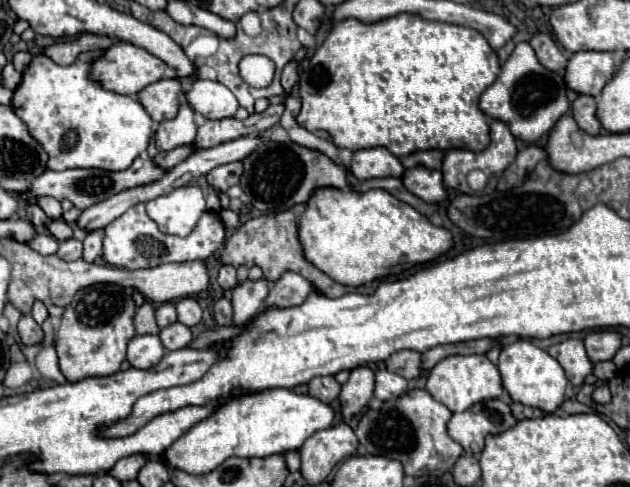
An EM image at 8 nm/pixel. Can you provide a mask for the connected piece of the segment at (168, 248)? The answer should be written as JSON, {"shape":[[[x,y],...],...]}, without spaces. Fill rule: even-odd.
{"shape":[[[134,204],[130,210],[126,210],[122,216],[118,216],[114,222],[110,222],[104,228],[104,240],[102,240],[102,260],[110,266],[118,268],[152,268],[160,266],[164,262],[186,262],[186,260],[206,260],[210,258],[220,244],[224,244],[224,226],[220,218],[214,212],[206,212],[190,236],[168,236],[162,234],[152,218],[148,218],[144,204]]]}

